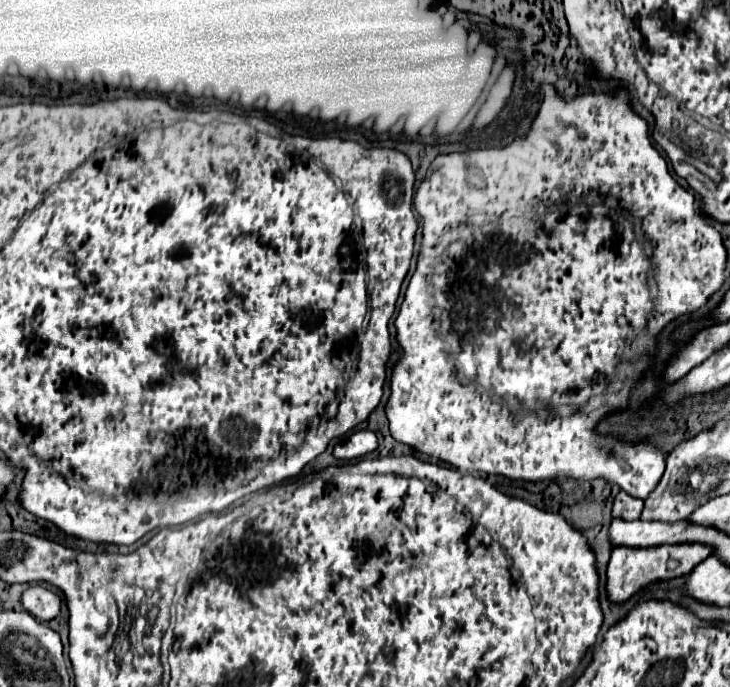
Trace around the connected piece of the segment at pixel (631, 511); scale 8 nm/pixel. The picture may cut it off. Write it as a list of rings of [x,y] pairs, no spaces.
[[[619,491],[613,503],[613,517],[623,517],[623,519],[639,519],[643,511],[643,499],[635,499],[627,495],[625,491]]]

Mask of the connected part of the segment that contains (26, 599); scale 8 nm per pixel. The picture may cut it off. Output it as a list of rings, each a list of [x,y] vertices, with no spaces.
[[[35,585],[35,587],[29,587],[23,591],[21,595],[21,605],[25,611],[29,611],[31,615],[35,615],[37,619],[41,621],[51,621],[59,615],[59,597],[41,587],[41,585]]]

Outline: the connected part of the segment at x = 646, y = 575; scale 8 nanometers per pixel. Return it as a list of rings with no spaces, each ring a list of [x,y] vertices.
[[[679,543],[679,545],[657,545],[657,547],[615,547],[607,567],[609,599],[615,603],[623,603],[641,587],[645,587],[649,581],[673,579],[685,575],[693,571],[709,555],[713,555],[713,547],[701,543]]]

